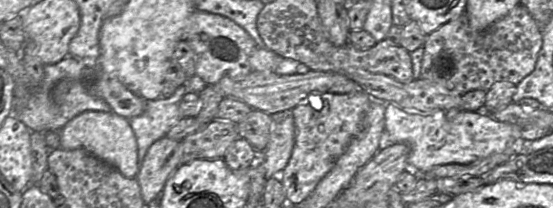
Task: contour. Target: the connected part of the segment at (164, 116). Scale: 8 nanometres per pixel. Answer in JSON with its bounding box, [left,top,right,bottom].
[127,77,207,167]

